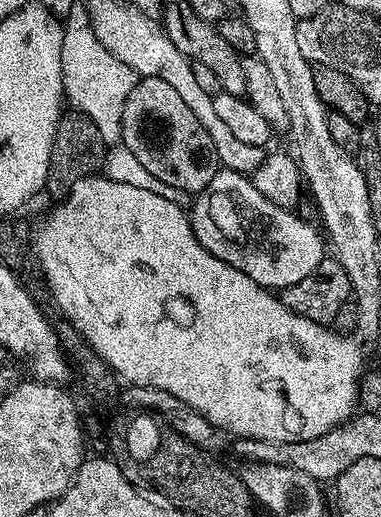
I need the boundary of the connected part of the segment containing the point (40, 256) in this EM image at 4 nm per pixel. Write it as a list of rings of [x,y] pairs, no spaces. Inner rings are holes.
[[[95,173],[76,181],[76,185],[72,185],[66,198],[57,206],[34,235],[34,259],[46,278],[46,287],[55,305],[62,310],[61,318],[77,329],[84,342],[101,357],[115,376],[127,379],[127,384],[135,387],[155,387],[164,389],[164,393],[172,393],[172,397],[180,397],[184,405],[192,405],[192,409],[196,409],[196,413],[205,417],[219,432],[227,431],[238,439],[259,439],[273,443],[308,441],[328,433],[333,427],[339,427],[355,414],[359,406],[359,383],[364,374],[361,345],[350,339],[354,337],[349,334],[339,333],[326,325],[290,327],[292,316],[281,298],[273,290],[252,281],[252,277],[240,273],[240,269],[208,253],[208,249],[204,249],[204,245],[200,245],[194,236],[189,214],[180,205],[148,189],[136,189],[135,186],[112,181],[102,173]]]

